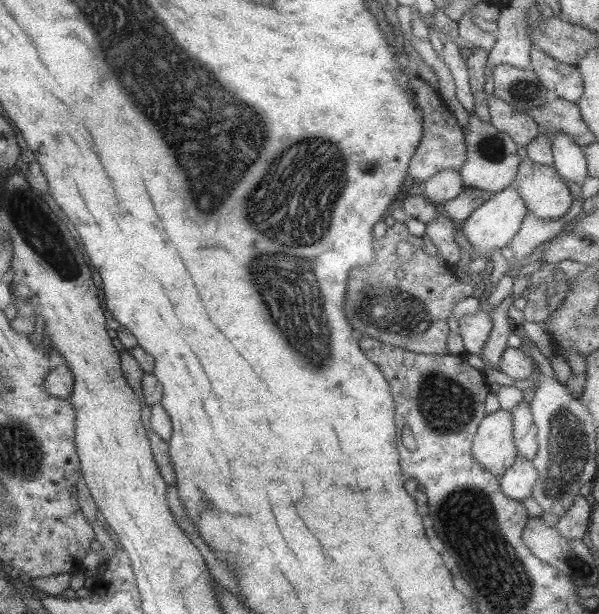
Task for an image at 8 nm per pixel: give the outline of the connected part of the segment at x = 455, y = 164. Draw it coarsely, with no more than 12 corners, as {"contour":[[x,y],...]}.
{"contour":[[406,68],[422,133],[407,173],[423,183],[466,159],[463,130],[436,89]]}

